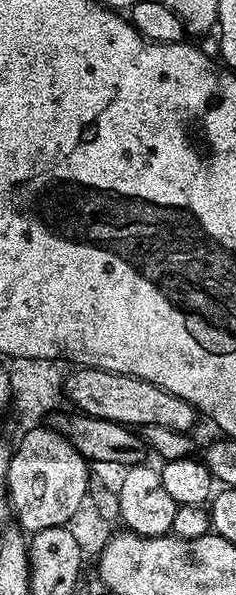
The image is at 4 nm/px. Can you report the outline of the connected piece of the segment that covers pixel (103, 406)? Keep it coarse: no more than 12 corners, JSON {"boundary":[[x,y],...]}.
{"boundary":[[77,368],[80,413],[134,428],[192,431],[187,400],[134,374]]}

